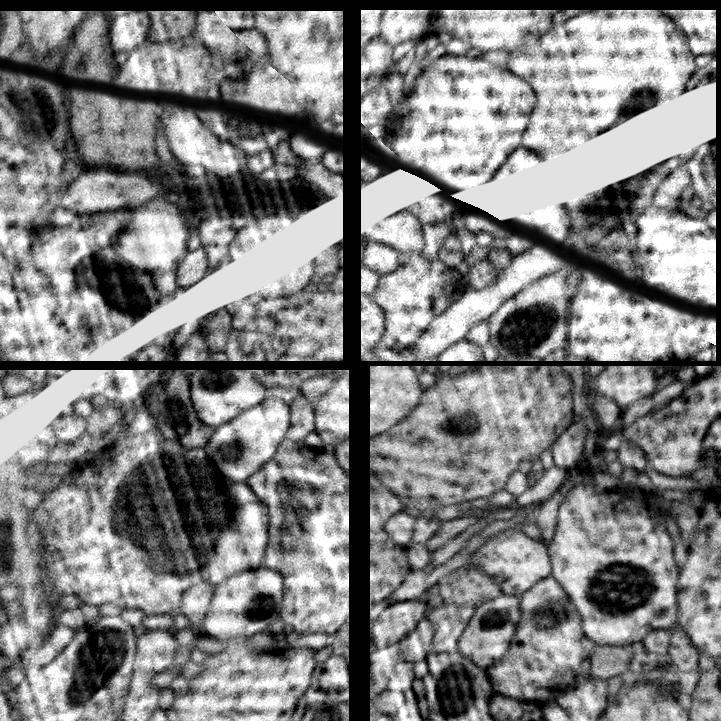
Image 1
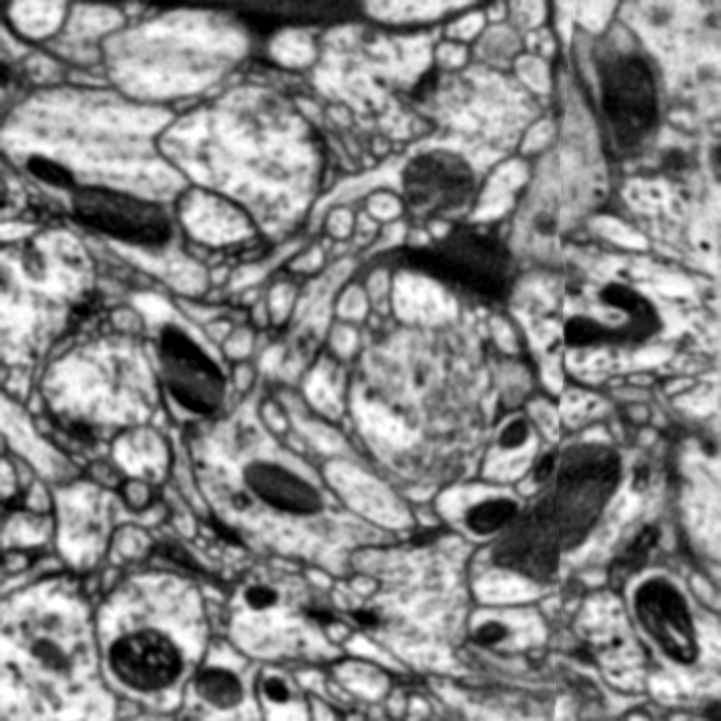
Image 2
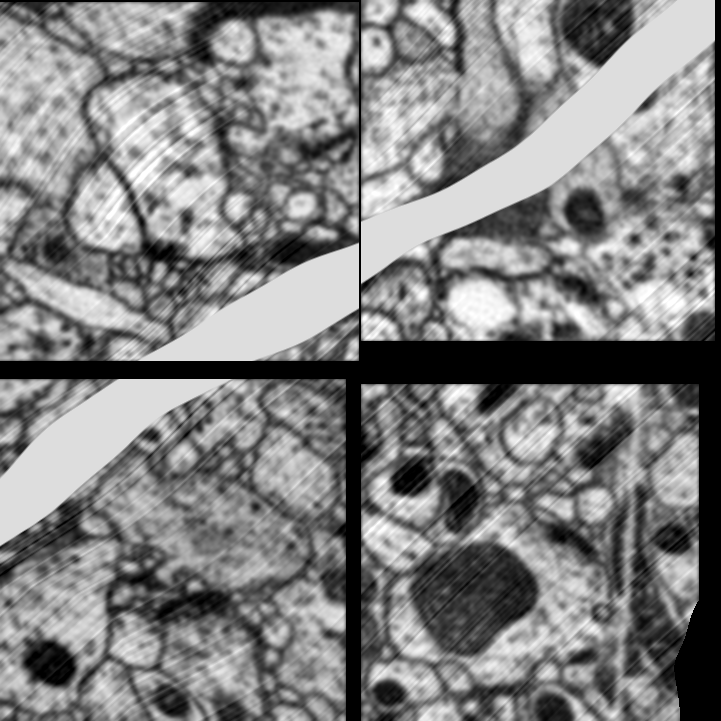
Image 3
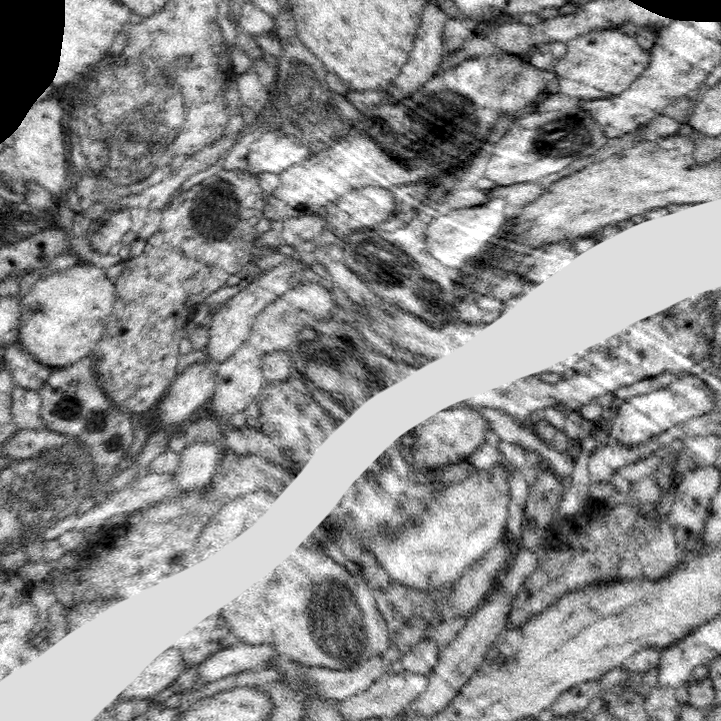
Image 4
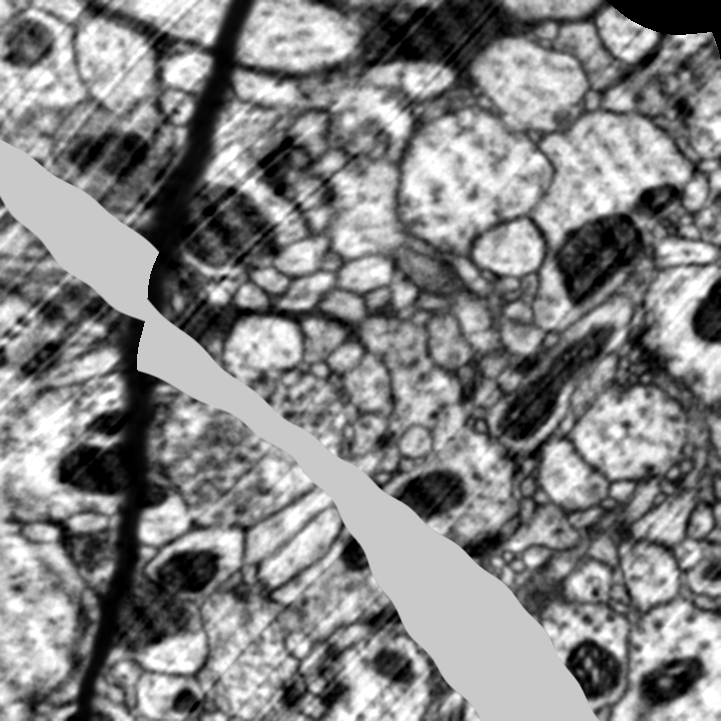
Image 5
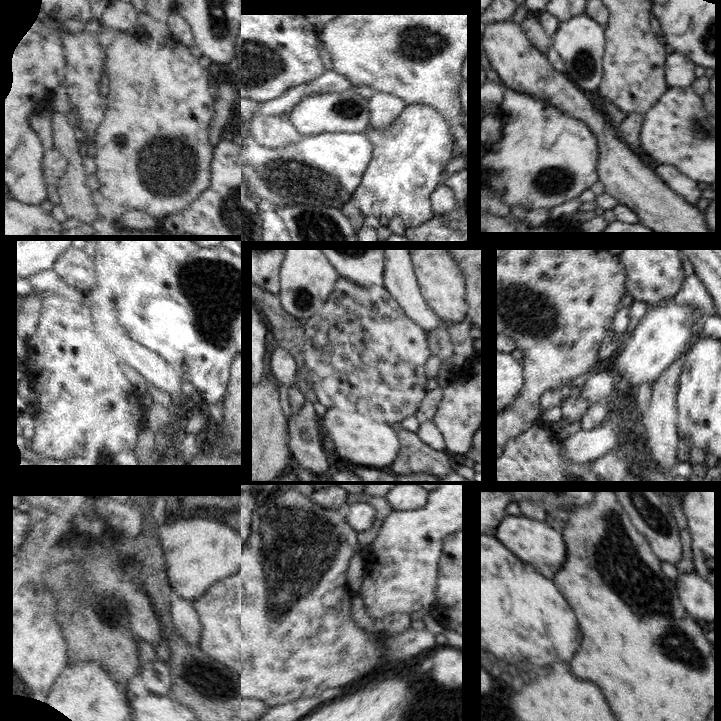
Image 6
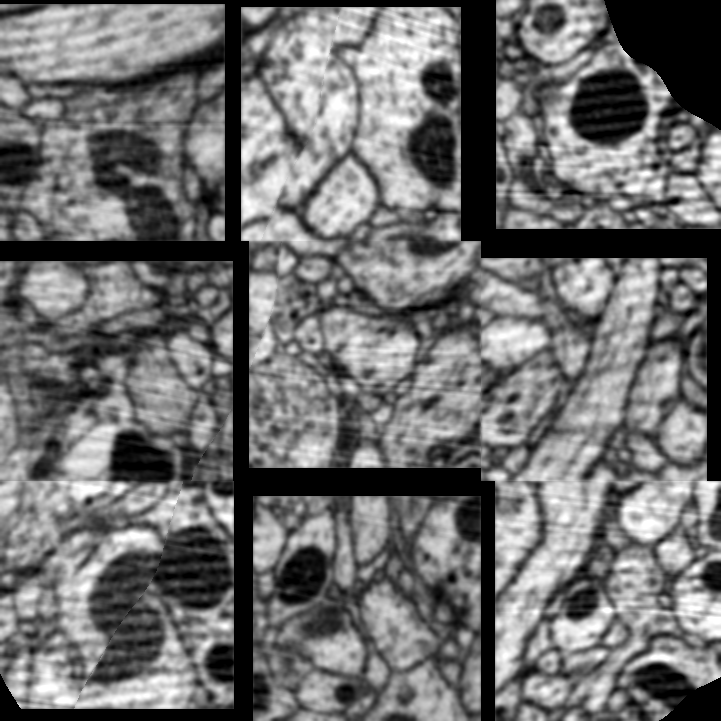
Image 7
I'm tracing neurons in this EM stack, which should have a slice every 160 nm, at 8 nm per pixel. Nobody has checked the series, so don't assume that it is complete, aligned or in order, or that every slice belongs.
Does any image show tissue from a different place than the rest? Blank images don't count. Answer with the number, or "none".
4

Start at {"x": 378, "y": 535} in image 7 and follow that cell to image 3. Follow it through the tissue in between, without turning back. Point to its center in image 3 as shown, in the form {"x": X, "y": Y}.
{"x": 286, "y": 472}

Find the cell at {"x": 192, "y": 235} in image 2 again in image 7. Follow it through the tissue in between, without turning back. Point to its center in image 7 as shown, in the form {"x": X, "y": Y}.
{"x": 347, "y": 197}

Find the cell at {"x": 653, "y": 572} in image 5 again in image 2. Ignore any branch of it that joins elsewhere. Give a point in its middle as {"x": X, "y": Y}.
{"x": 84, "y": 515}

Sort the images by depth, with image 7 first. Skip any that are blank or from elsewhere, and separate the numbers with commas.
7, 6, 5, 2, 1, 3

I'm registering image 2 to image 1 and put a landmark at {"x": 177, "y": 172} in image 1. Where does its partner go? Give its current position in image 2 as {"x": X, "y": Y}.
{"x": 504, "y": 231}

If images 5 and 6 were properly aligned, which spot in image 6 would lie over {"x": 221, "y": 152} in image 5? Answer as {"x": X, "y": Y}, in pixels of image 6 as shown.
{"x": 284, "y": 636}

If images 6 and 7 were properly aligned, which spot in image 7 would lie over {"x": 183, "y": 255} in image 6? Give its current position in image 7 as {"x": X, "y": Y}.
{"x": 118, "y": 486}

